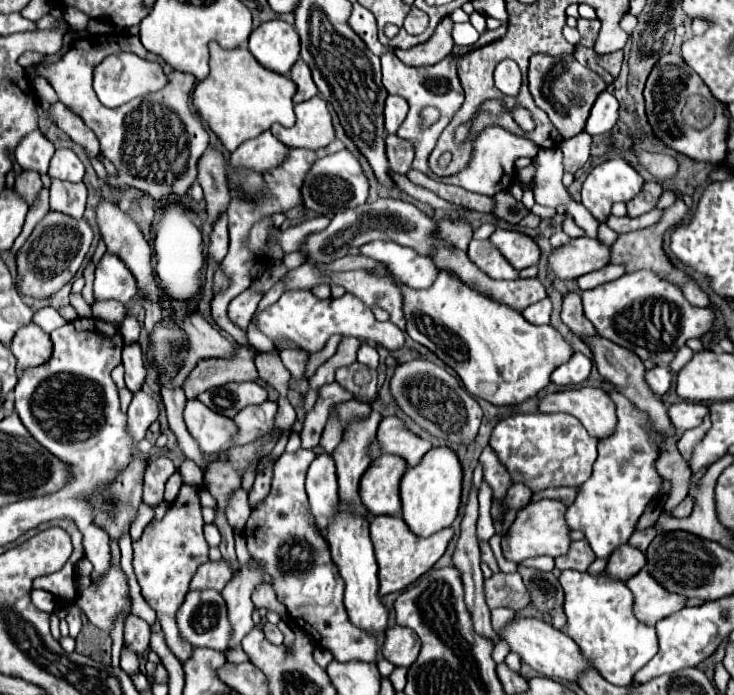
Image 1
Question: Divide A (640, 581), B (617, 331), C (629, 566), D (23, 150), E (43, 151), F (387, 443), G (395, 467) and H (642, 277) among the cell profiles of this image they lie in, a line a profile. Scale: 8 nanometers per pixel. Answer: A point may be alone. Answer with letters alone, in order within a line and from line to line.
A
B H
C
D E
F
G

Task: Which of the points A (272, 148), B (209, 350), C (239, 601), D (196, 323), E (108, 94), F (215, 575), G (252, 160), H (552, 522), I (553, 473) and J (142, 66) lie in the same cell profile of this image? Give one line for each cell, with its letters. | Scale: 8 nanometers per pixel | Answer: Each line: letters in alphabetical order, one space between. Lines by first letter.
A G
B D
C
E J
F
H
I

